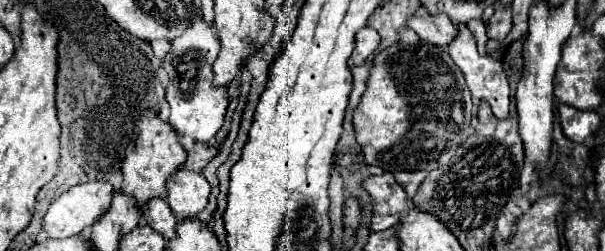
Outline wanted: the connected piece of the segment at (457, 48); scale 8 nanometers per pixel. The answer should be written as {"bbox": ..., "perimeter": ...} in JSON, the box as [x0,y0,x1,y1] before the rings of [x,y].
{"bbox":[448,25,510,119],"perimeter":[[[460,25],[460,35],[448,45],[448,53],[454,59],[454,63],[464,71],[466,77],[466,85],[472,93],[474,99],[482,99],[488,101],[492,107],[492,113],[498,119],[504,119],[508,115],[508,105],[510,105],[510,89],[508,89],[508,81],[506,81],[506,73],[502,69],[502,63],[492,59],[492,57],[484,57],[478,53],[476,49],[476,39],[474,35],[466,29],[466,25]]]}

